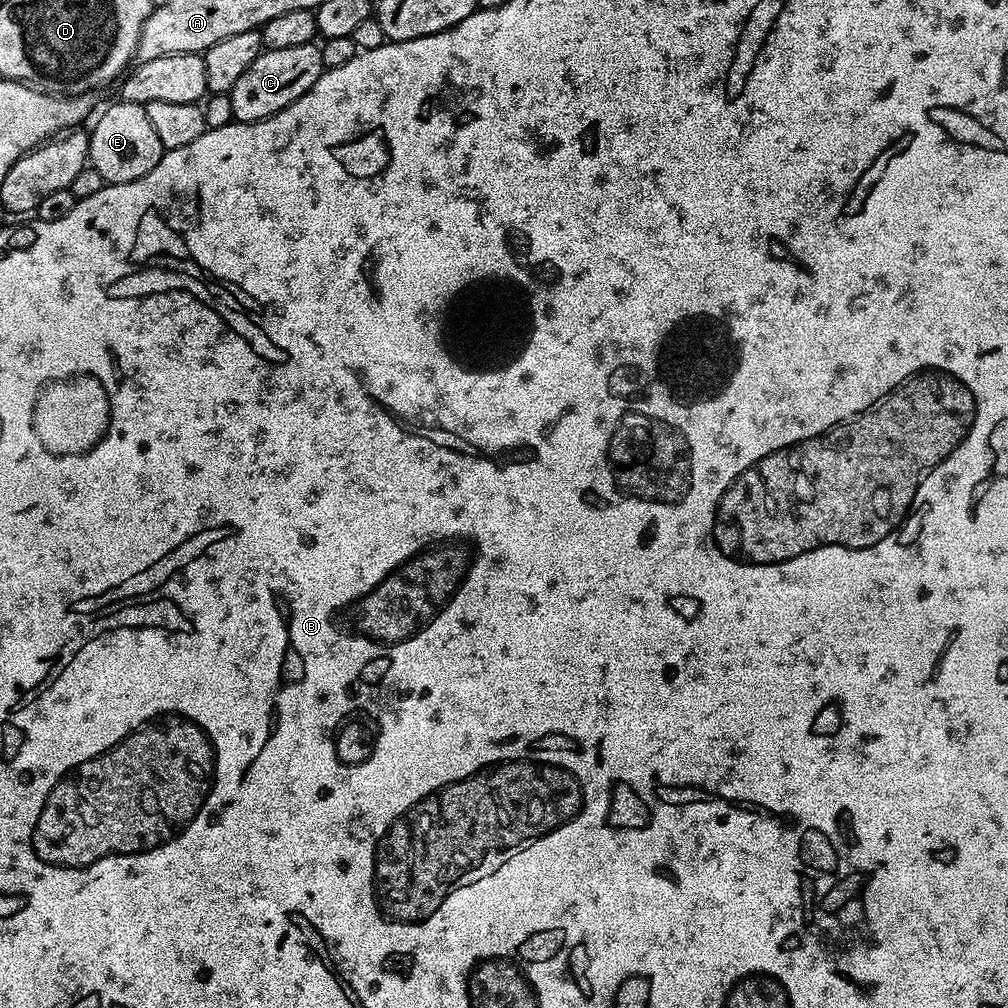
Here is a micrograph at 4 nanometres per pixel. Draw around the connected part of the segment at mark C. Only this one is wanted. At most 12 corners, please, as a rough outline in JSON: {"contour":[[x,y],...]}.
{"contour":[[320,44],[261,51],[227,93],[233,121],[280,112],[324,70]]}

